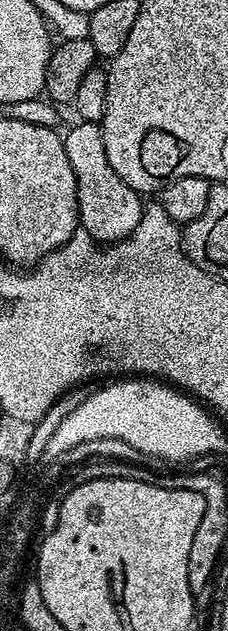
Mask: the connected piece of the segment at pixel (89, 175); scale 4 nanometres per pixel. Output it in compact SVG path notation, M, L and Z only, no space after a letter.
M77 121L68 131L63 131L66 156L70 159L70 168L74 168L79 229L85 230L98 244L121 242L128 238L142 220L145 199L139 190L130 188L114 168L110 168L110 156L106 156L106 140L101 123Z

